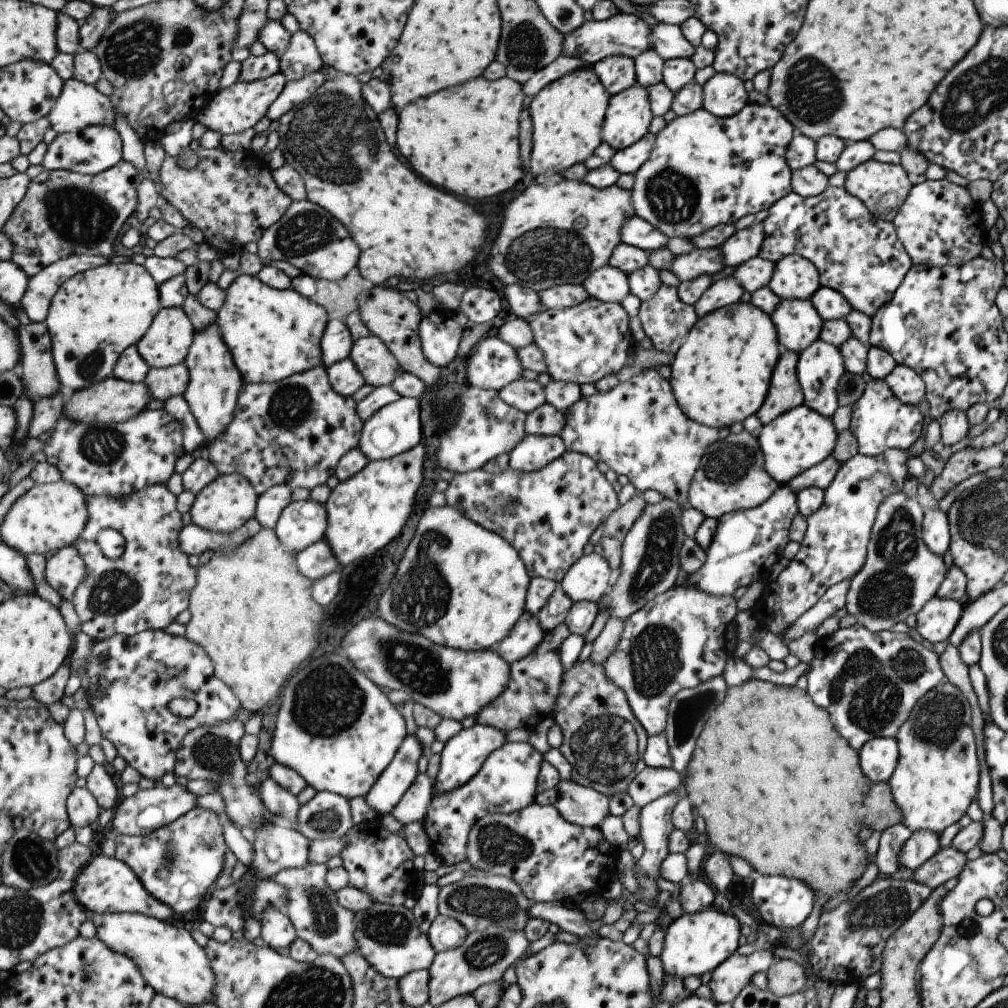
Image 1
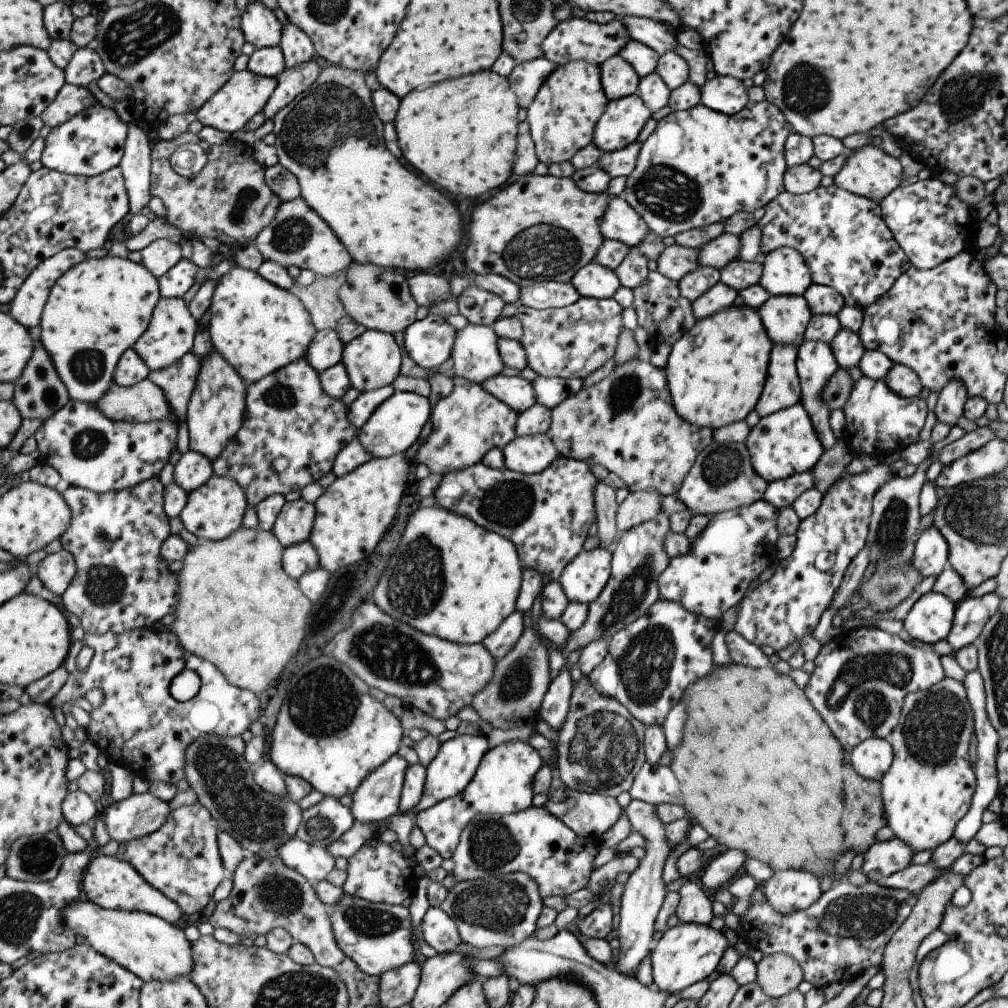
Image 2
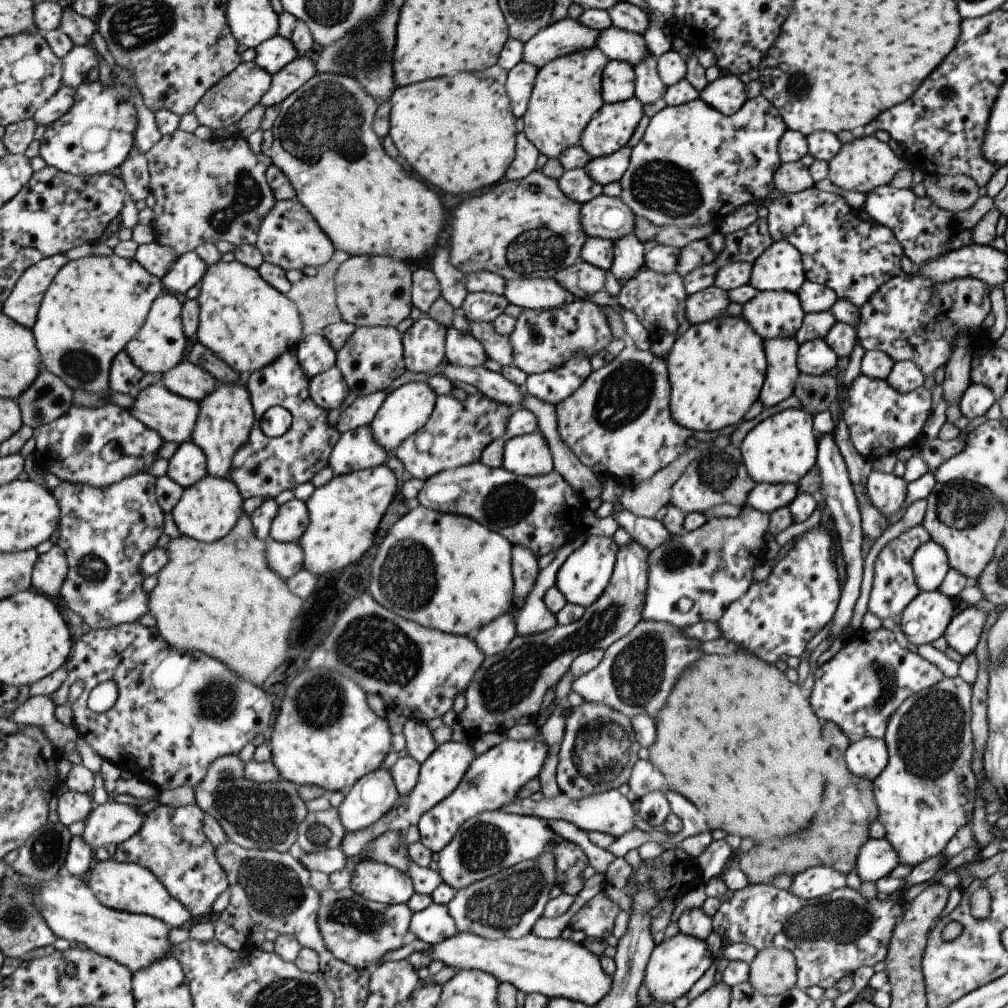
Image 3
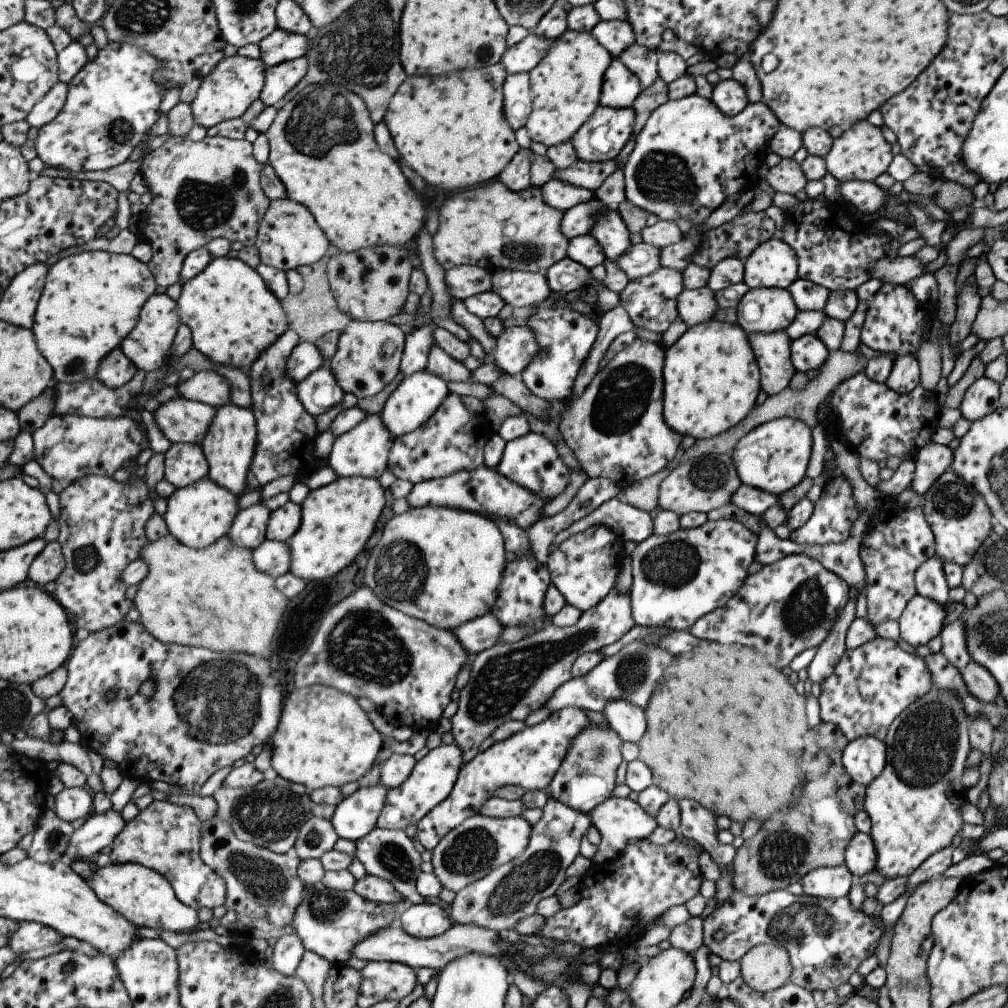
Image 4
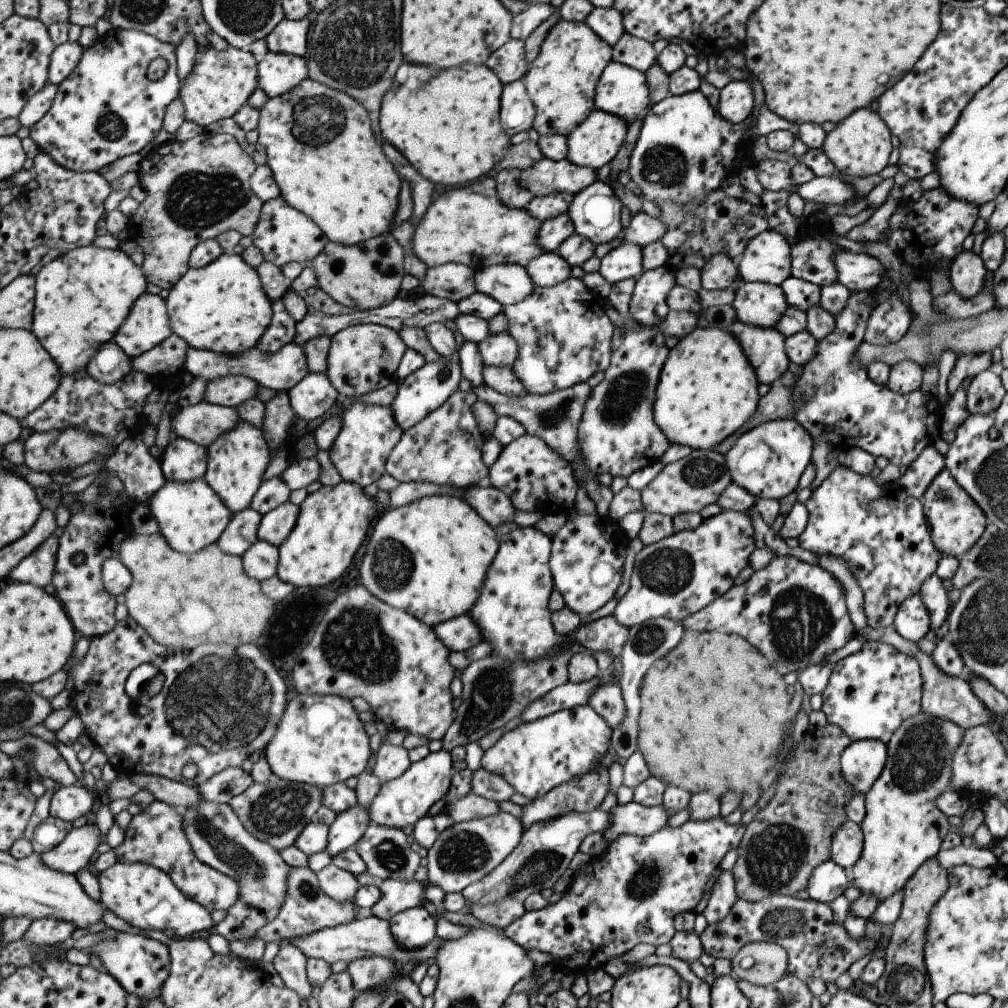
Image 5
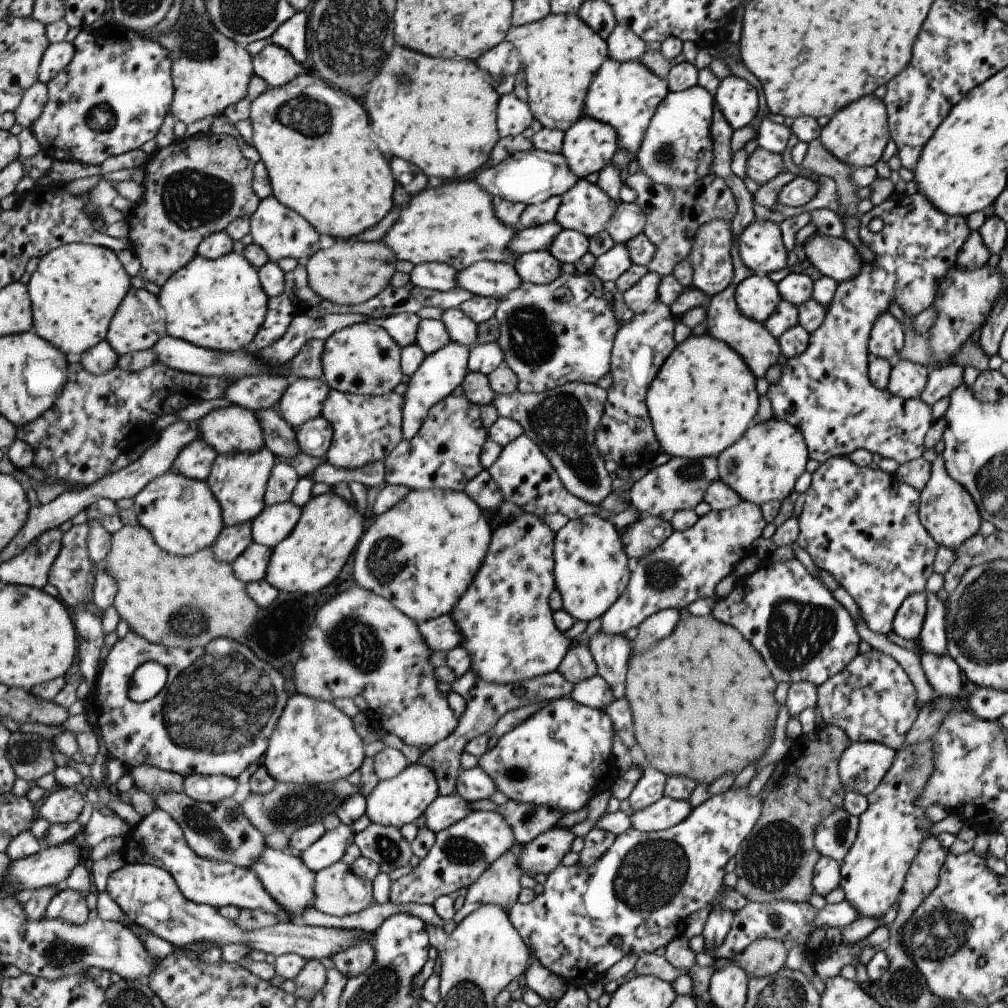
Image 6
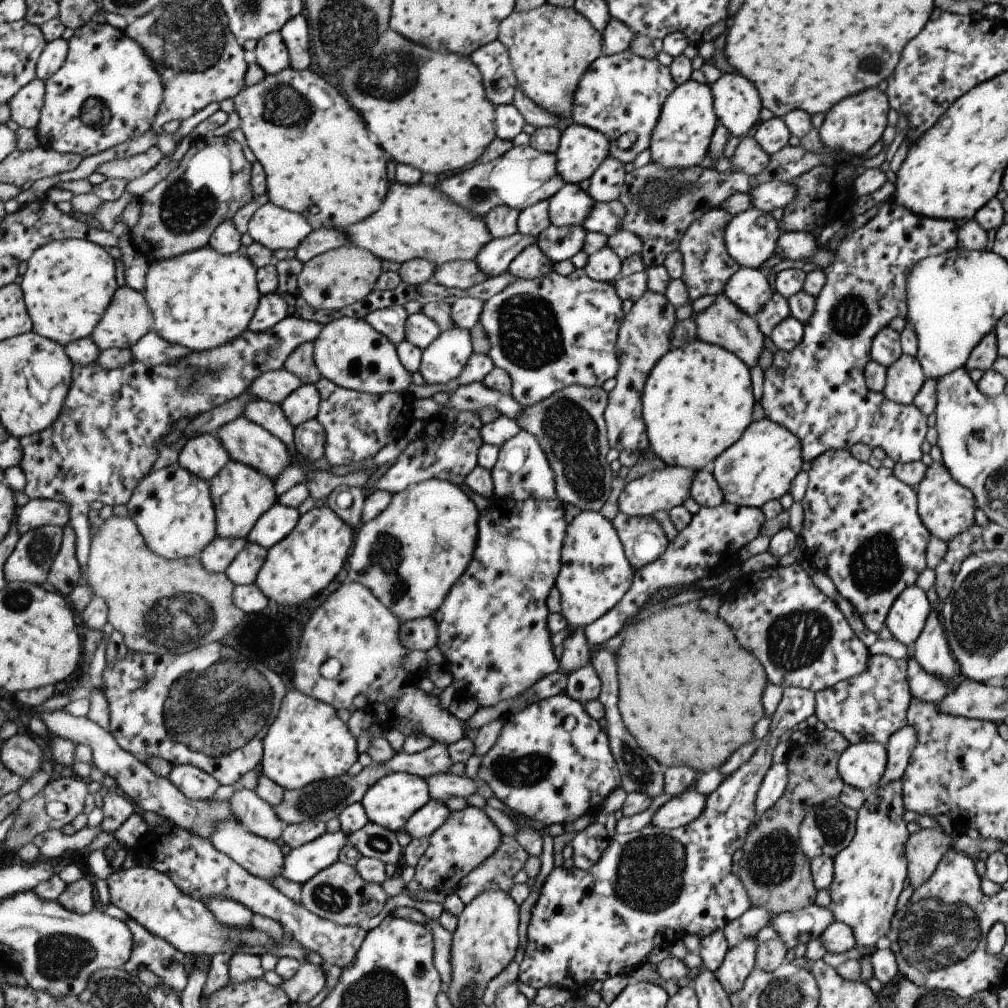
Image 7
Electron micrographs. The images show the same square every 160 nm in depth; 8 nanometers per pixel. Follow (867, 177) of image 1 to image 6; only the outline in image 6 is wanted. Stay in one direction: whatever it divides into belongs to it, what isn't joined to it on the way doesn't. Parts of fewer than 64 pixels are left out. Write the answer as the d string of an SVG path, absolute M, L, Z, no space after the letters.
M873 95L861 97L839 109L827 124L820 128L818 136L829 154L853 169L877 165L889 138L885 107L882 101Z

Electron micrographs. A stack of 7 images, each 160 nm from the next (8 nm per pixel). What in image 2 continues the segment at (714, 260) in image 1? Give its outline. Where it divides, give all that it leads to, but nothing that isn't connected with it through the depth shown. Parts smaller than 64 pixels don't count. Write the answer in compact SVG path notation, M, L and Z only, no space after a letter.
M674 244L665 247L655 260L656 270L665 275L665 278L677 283L682 276L694 271L699 266L699 253L699 249L681 245Z

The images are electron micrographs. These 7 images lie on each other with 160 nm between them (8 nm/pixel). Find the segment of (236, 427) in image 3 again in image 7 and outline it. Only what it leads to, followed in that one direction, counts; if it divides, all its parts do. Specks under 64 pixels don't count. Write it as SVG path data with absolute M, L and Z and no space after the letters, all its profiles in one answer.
M229 461L211 481L213 502L216 503L218 536L248 538L257 521L278 502L276 484L269 475L239 461Z

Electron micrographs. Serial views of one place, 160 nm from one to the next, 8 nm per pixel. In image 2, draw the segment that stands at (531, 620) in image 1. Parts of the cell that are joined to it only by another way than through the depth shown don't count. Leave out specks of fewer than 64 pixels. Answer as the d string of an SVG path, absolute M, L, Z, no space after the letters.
M515 610L507 618L504 618L501 624L480 643L493 658L503 658L514 647L528 623L527 621L527 615Z

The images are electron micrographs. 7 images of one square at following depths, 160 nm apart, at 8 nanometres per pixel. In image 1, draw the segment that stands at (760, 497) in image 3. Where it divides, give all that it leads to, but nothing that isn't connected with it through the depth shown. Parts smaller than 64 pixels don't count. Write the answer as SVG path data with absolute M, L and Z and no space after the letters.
M831 456L825 457L821 462L811 466L807 470L798 474L795 478L792 478L788 485L795 493L801 488L817 487L821 490L825 490L829 483L833 480L837 469L840 464Z

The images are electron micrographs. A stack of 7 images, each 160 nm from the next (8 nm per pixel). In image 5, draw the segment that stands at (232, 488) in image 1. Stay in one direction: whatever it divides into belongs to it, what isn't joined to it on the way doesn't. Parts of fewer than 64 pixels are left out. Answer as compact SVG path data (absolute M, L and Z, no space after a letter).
M167 481L167 484L156 492L147 504L153 518L157 520L159 532L167 542L179 552L193 554L218 543L232 521L233 512L224 499L206 481Z

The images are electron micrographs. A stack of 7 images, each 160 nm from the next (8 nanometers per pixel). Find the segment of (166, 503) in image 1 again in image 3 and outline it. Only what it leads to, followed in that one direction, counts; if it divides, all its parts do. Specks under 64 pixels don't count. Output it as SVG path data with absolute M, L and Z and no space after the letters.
M145 471L104 489L62 480L52 491L60 502L61 509L58 544L65 549L70 566L60 597L91 630L137 623L147 612L151 614L150 593L143 590L143 580L147 576L142 573L141 566L145 555L157 546L159 538L165 532L165 512L158 501L157 481L157 477Z

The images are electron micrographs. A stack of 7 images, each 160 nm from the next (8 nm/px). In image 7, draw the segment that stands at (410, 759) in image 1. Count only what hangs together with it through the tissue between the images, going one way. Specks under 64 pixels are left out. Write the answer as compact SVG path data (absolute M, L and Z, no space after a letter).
M341 830L336 833L327 832L313 842L292 849L286 855L283 876L296 883L309 882L339 860L341 848L345 848L348 841L349 835Z

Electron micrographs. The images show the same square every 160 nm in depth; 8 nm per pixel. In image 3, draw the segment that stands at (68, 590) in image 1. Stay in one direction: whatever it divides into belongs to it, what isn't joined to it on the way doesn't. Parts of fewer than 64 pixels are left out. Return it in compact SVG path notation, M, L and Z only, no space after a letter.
M57 544L40 555L32 576L33 588L50 597L60 597L70 566L65 549Z

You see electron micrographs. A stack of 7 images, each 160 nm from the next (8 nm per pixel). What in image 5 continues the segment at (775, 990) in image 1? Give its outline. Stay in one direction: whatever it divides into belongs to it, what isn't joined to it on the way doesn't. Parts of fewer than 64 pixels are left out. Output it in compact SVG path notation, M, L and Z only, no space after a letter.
M767 941L747 943L730 959L730 977L764 987L779 980L788 965L782 946Z

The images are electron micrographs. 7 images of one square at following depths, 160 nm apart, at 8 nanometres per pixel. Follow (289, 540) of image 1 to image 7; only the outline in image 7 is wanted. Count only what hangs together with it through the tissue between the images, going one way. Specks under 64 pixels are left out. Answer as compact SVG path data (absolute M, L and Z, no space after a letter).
M277 502L257 521L247 539L269 550L295 530L300 518L297 508Z

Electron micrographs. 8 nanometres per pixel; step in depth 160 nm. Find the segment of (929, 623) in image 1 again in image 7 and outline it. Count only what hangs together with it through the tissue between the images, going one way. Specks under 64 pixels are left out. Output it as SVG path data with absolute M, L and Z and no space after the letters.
M911 585L897 595L886 614L884 625L893 639L910 649L931 610L925 591L916 585Z

